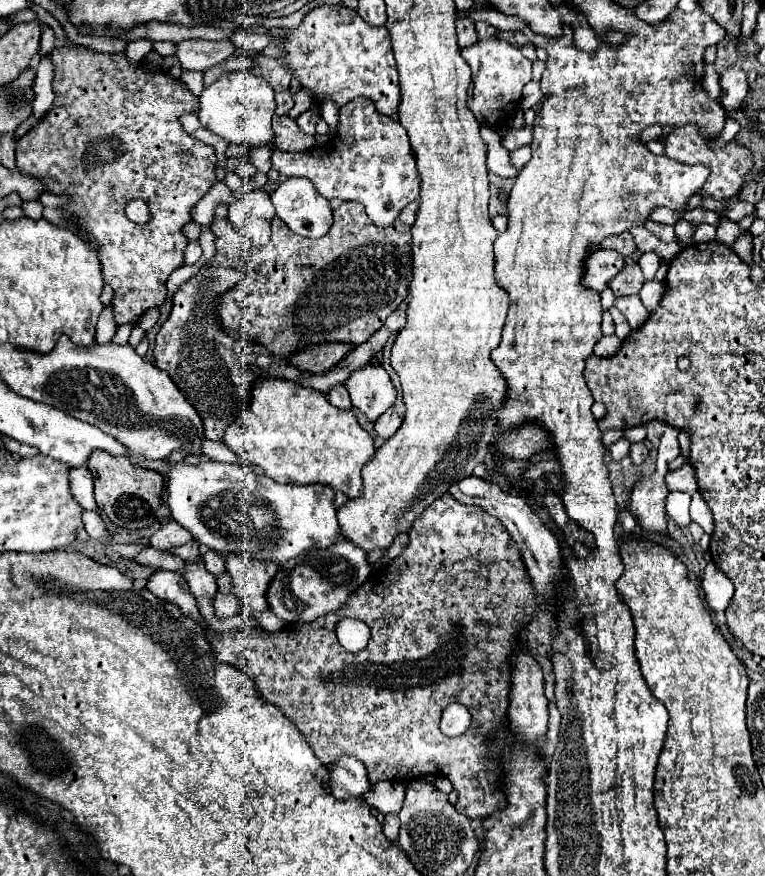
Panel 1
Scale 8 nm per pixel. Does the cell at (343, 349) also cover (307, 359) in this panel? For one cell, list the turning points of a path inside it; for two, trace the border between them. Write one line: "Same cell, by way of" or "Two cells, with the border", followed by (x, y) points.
Same cell, by way of (325, 349)

